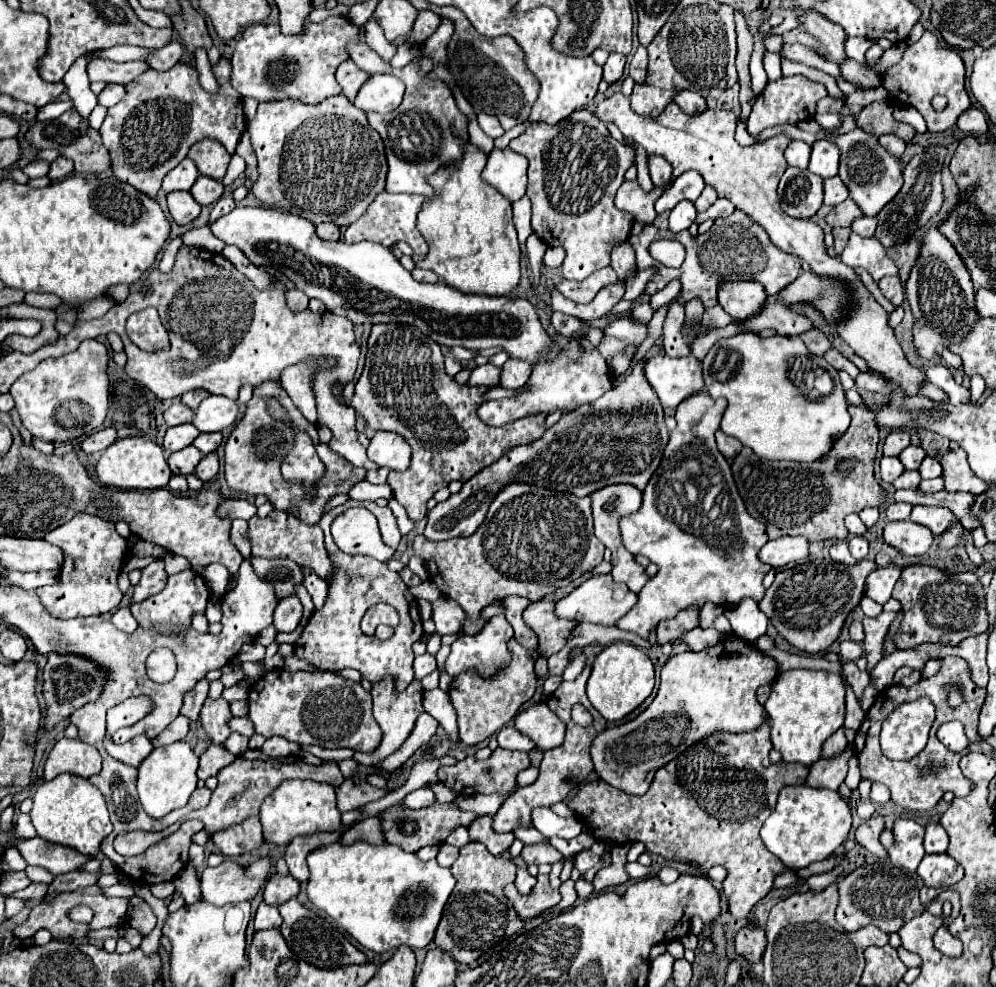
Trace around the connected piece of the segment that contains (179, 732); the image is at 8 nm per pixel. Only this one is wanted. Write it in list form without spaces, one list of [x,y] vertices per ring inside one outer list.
[[[179,715],[179,717],[177,717],[163,733],[159,733],[151,743],[153,743],[153,747],[171,745],[171,743],[175,743],[175,741],[183,741],[185,735],[187,735],[187,731],[189,731],[189,719],[183,717],[183,715]]]

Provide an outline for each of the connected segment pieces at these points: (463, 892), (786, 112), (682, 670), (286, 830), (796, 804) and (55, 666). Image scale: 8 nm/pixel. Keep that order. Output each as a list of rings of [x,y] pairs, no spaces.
[[[467,843],[461,849],[457,861],[451,865],[457,885],[437,927],[437,947],[451,953],[457,963],[469,965],[495,947],[501,939],[517,933],[523,927],[523,921],[517,917],[511,901],[503,895],[503,887],[515,881],[515,871],[517,867],[511,859],[491,855],[483,843]]]
[[[793,75],[793,77],[781,77],[773,83],[769,83],[763,93],[757,95],[751,115],[747,119],[747,129],[751,135],[757,135],[759,131],[763,131],[765,127],[773,127],[773,125],[785,125],[785,123],[795,123],[795,121],[803,121],[803,119],[811,119],[815,115],[815,103],[827,95],[825,85],[809,81],[803,75]]]
[[[727,637],[719,645],[709,647],[701,653],[681,653],[671,657],[661,669],[659,693],[653,699],[653,703],[635,719],[623,725],[609,727],[593,739],[591,761],[593,761],[595,773],[599,775],[599,779],[613,785],[615,789],[621,789],[631,795],[643,795],[649,789],[655,771],[663,767],[667,761],[675,759],[675,755],[683,753],[695,741],[711,735],[713,731],[747,733],[757,729],[765,721],[767,713],[763,707],[759,707],[755,699],[755,691],[761,685],[771,685],[775,677],[777,677],[775,661],[757,653],[753,645],[745,643],[739,637]]]
[[[289,779],[283,781],[261,807],[263,837],[275,845],[287,845],[295,835],[307,835],[315,831],[335,831],[341,827],[341,813],[335,805],[335,789],[329,783]]]
[[[797,785],[781,789],[777,807],[761,827],[761,839],[765,847],[773,855],[777,855],[787,869],[799,871],[815,861],[827,859],[839,845],[845,843],[849,829],[851,811],[837,791]]]
[[[49,655],[47,665],[43,667],[43,697],[45,697],[45,703],[47,703],[45,723],[39,731],[27,735],[25,743],[29,747],[37,747],[43,731],[51,731],[59,721],[67,719],[73,711],[77,711],[85,703],[95,701],[101,693],[103,679],[105,679],[105,671],[89,659],[83,659],[79,655]]]

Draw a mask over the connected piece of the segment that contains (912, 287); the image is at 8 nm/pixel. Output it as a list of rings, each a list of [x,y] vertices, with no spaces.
[[[935,227],[927,229],[921,237],[921,251],[905,283],[905,295],[915,315],[915,347],[925,359],[933,359],[939,347],[959,343],[979,319],[973,307],[973,281],[969,271],[955,247]]]

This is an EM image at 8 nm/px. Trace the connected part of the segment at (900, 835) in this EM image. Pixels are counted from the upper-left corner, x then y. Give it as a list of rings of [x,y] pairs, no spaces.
[[[897,819],[895,821],[895,843],[887,849],[889,861],[897,867],[915,871],[925,857],[923,849],[923,833],[925,827],[911,821],[911,819]]]

